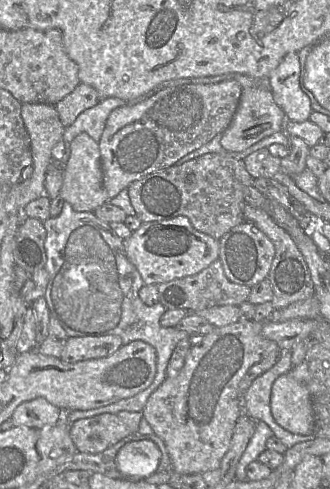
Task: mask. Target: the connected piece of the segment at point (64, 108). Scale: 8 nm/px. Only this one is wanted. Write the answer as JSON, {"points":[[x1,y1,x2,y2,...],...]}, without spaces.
{"points":[[80,82,75,89,54,105,61,123,70,126,83,111,97,105,100,96,90,85]]}

